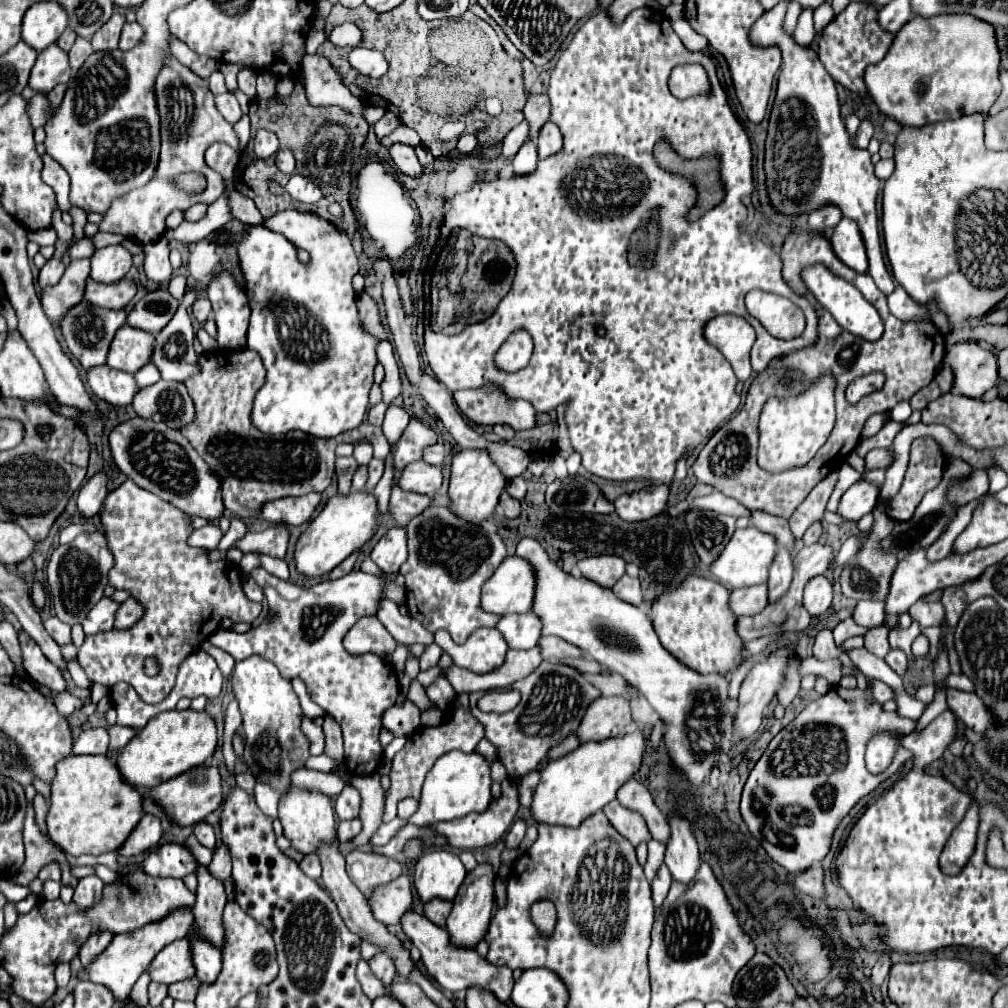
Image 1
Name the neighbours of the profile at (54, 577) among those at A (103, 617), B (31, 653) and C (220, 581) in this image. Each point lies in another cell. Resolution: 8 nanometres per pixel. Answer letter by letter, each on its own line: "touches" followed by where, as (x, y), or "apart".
A: touches (92, 608)
B: apart
C: touches (111, 552)

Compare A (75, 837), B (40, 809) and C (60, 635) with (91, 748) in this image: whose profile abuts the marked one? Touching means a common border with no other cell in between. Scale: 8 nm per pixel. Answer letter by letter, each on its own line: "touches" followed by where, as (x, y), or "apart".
A: touches (85, 754)
B: apart
C: apart

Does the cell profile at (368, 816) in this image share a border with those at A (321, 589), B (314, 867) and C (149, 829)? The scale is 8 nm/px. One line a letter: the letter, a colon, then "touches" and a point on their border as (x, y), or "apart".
A: touches (364, 775)
B: apart
C: apart

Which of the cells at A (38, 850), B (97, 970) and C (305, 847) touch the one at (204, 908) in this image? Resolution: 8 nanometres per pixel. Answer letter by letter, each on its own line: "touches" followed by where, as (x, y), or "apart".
A: apart
B: touches (192, 919)
C: apart

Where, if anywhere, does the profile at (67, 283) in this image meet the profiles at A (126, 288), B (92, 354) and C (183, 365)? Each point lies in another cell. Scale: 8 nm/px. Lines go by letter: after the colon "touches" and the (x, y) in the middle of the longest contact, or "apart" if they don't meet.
A: touches (84, 288)
B: touches (67, 310)
C: apart

